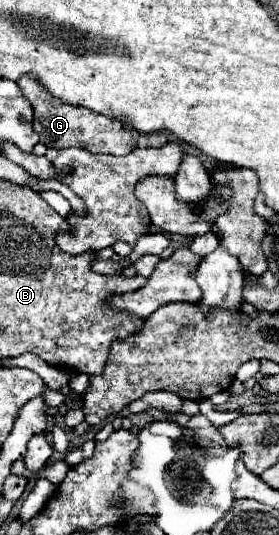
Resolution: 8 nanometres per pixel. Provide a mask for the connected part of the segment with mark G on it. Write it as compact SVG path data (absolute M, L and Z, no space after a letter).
M25 78L17 80L17 86L21 86L21 92L25 98L29 98L33 106L33 130L39 134L41 144L47 148L83 148L89 152L103 152L113 156L125 156L133 150L133 136L131 130L117 118L109 118L105 114L97 114L83 106L73 106L67 102L61 102L59 98L53 98L45 88L37 82L37 78Z

